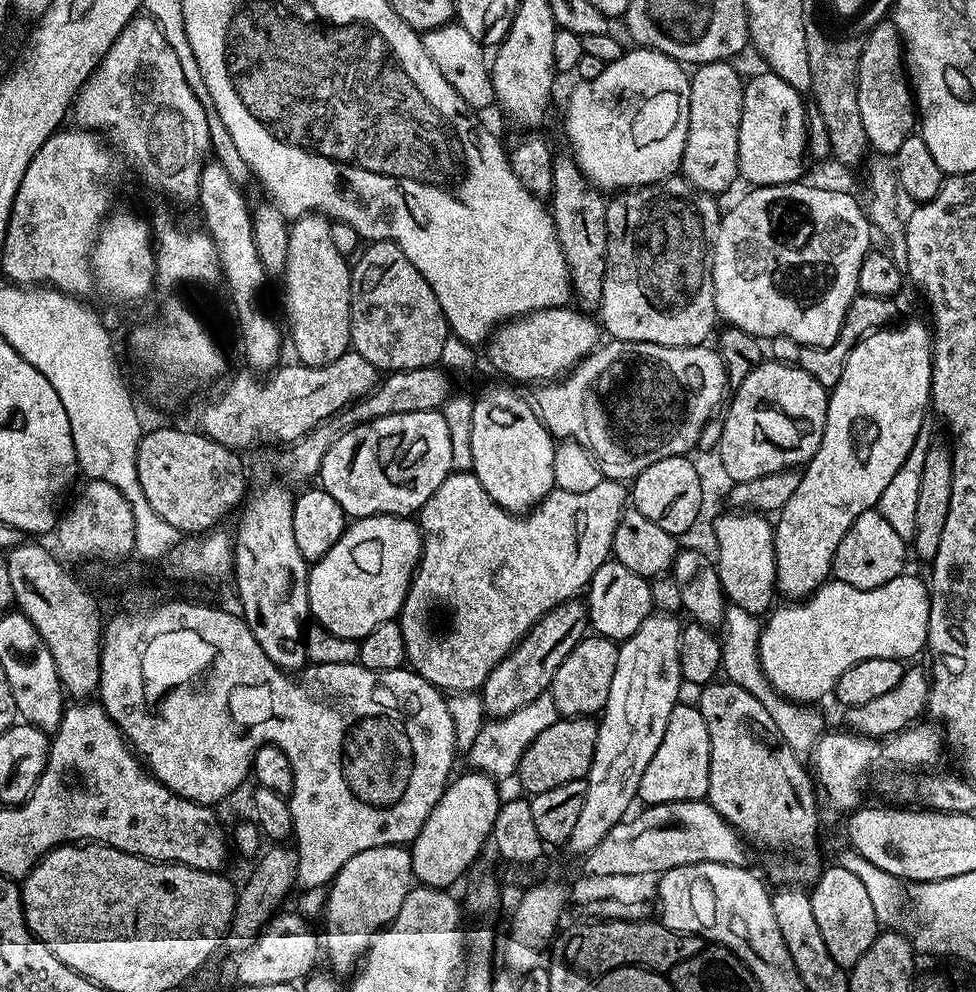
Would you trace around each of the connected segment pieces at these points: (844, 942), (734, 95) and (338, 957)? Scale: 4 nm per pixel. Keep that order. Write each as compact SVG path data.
M833 866L825 867L811 885L810 895L814 906L814 919L818 921L818 930L822 930L822 942L826 942L826 950L830 950L830 958L841 968L848 970L870 950L870 946L878 935L878 925L874 906L866 894L866 886L850 870Z
M699 84L690 86L690 122L679 171L697 192L721 194L738 180L738 126L742 122L744 84Z
M398 844L362 850L362 854L354 854L354 858L338 870L327 889L328 905L324 908L322 931L322 948L326 960L328 956L332 963L333 973L351 973L359 965L372 937L392 923L398 910L402 910L402 902L406 902L406 894L413 887L412 853Z

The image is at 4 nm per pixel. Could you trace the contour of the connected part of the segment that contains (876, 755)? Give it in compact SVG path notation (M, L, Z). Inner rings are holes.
M917 722L912 727L905 728L903 732L887 737L883 743L879 739L858 736L848 730L825 731L810 757L810 768L814 773L815 783L822 789L823 799L825 796L836 808L855 809L861 803L860 791L864 788L864 779L867 778L868 771L879 762L880 756L900 770L931 769L933 767L931 764L939 762L940 751L945 751L946 741L941 729L935 723L924 723ZM880 744L884 745L880 748Z

